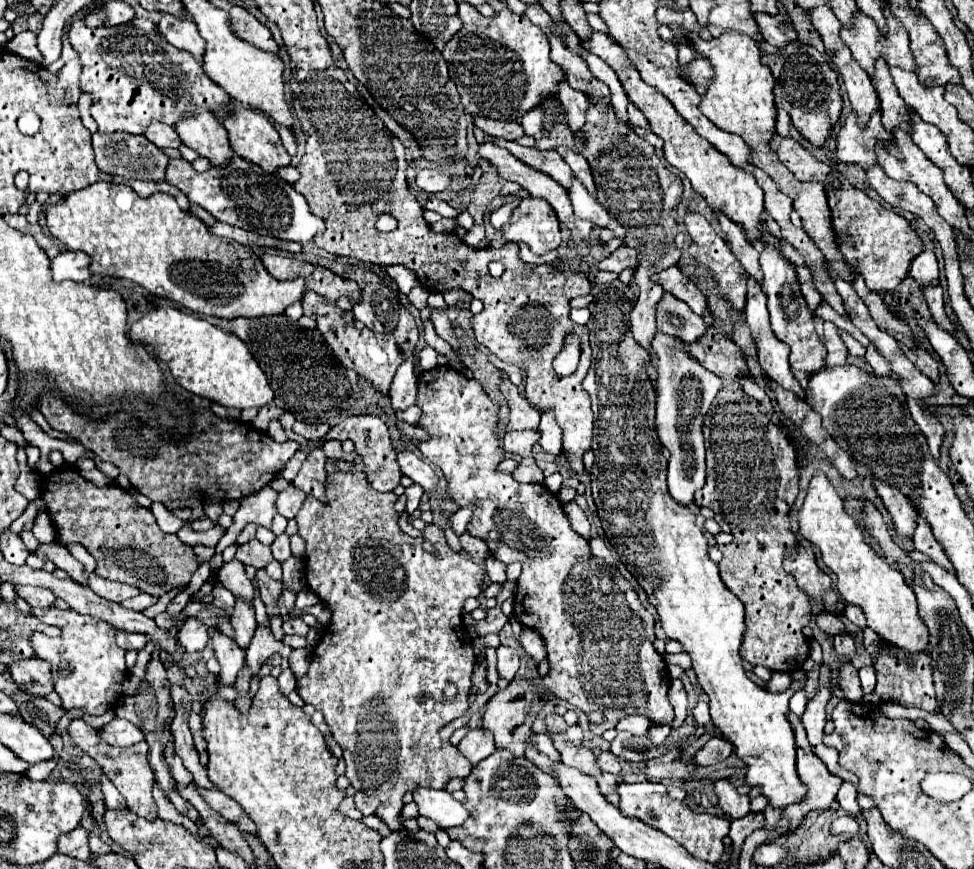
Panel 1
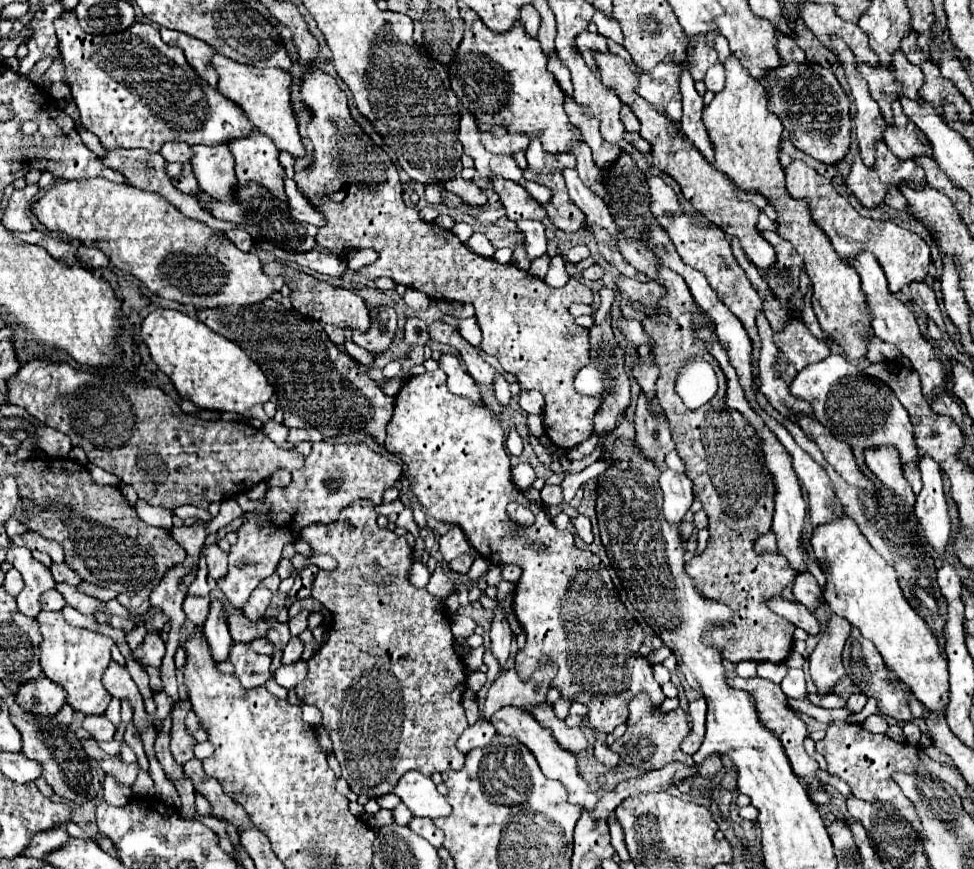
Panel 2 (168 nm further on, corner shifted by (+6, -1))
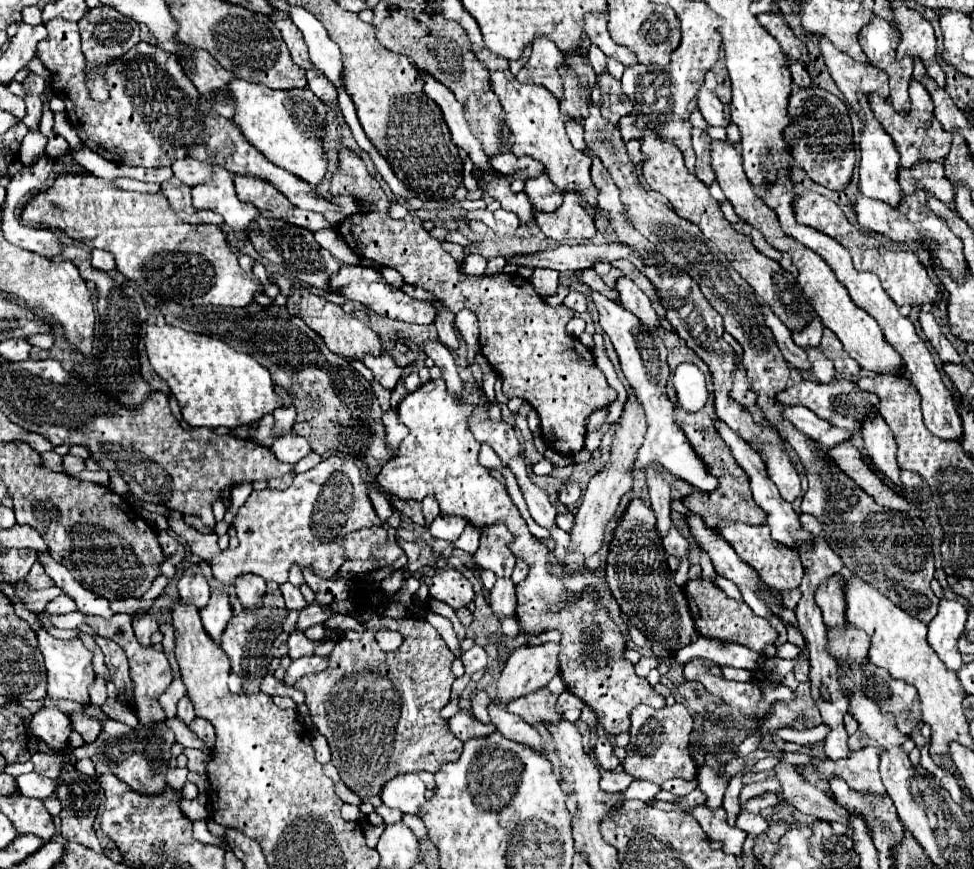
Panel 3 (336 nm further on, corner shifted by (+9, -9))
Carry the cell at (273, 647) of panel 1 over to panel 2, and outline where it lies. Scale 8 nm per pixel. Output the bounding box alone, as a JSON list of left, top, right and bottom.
[243,585,271,621]

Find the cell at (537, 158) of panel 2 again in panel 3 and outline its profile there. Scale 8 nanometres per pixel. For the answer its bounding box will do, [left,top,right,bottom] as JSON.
[524,173,562,213]

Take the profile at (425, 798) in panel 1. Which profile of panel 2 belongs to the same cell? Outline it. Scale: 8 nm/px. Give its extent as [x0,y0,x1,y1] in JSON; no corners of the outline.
[393,771,449,819]

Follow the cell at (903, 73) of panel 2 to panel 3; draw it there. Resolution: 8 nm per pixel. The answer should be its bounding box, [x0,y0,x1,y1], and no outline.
[868,79,952,169]

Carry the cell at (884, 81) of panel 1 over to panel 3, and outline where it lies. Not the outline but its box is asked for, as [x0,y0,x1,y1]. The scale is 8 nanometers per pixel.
[898,161,954,209]

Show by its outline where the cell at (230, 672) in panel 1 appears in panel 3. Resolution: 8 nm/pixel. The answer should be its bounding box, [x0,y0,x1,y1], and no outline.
[200,589,232,641]

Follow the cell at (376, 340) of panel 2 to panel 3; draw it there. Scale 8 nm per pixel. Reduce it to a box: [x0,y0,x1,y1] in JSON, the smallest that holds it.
[362,349,402,389]

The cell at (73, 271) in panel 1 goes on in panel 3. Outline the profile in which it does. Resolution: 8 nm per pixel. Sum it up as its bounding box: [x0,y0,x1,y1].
[92,249,114,271]

